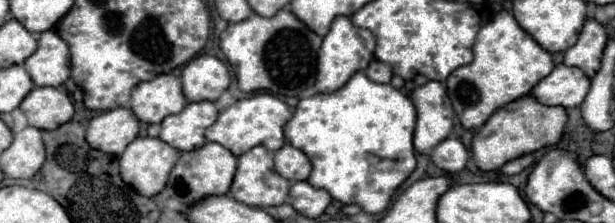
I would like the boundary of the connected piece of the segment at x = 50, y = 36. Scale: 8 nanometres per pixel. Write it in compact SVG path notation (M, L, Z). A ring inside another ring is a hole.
M44 31L38 41L38 51L24 61L34 85L62 87L70 77L70 51L68 45L54 33Z

